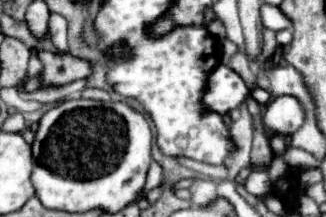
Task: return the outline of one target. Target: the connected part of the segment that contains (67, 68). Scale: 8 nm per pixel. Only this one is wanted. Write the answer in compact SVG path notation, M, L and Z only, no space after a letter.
M38 51L44 63L42 83L44 85L66 85L76 79L86 79L90 73L90 65L84 59L72 55L56 55L50 51Z

